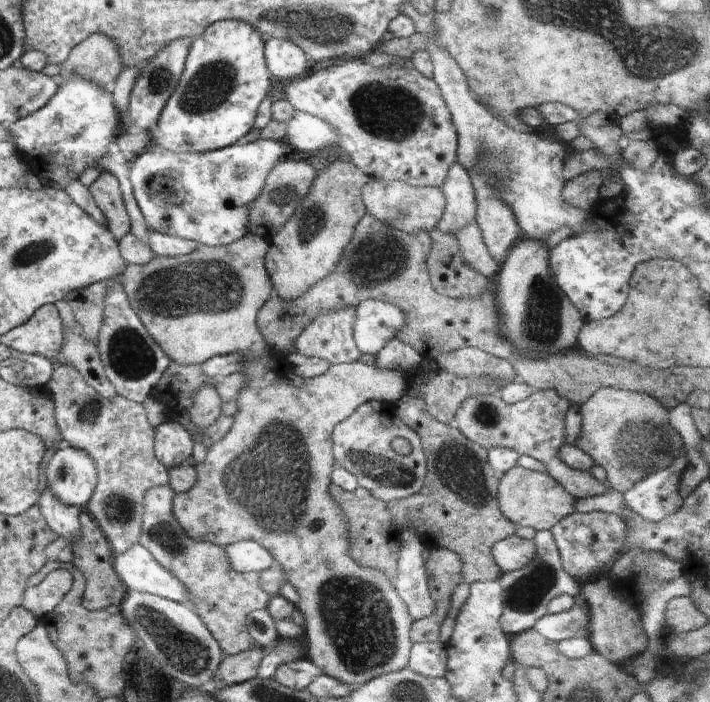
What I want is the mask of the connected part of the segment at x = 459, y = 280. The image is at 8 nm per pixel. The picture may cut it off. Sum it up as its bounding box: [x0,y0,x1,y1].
[427,228,489,299]

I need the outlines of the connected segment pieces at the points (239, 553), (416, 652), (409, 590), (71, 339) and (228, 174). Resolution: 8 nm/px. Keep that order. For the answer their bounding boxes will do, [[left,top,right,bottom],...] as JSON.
[[224,542,274,572],[408,642,446,678],[394,526,434,618],[58,322,118,400],[129,138,282,247]]

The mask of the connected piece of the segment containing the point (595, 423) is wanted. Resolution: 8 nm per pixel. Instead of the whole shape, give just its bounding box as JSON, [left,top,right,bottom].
[576,390,682,493]

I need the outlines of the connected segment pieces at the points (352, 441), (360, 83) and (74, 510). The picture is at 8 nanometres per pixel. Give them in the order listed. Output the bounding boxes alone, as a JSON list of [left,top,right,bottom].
[[332,399,427,502],[282,59,457,187],[37,487,83,544]]

